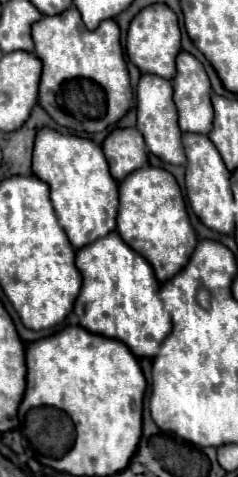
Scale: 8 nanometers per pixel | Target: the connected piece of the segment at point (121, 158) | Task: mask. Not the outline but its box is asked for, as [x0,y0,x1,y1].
[102,128,148,182]

